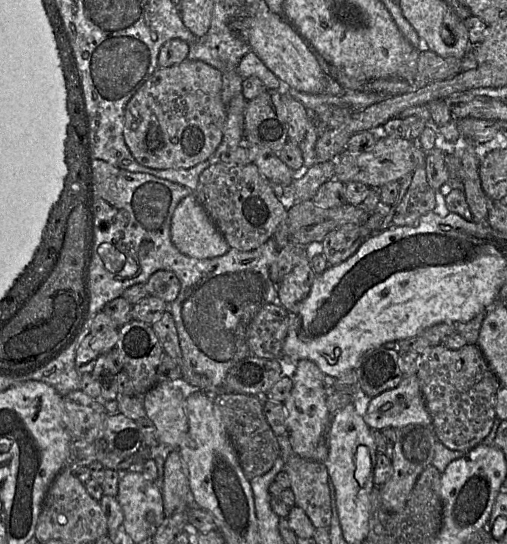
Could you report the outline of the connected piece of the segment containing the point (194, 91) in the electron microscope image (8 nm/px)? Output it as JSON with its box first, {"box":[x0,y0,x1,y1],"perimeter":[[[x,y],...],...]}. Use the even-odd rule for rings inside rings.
{"box":[124,59,227,170],"perimeter":[[[189,59],[171,67],[158,67],[129,100],[124,115],[124,141],[137,163],[158,170],[192,168],[208,160],[222,141],[227,119],[226,106],[222,101],[222,74],[202,61]],[[151,126],[160,128],[162,148],[150,149],[147,146],[146,135]]]}

